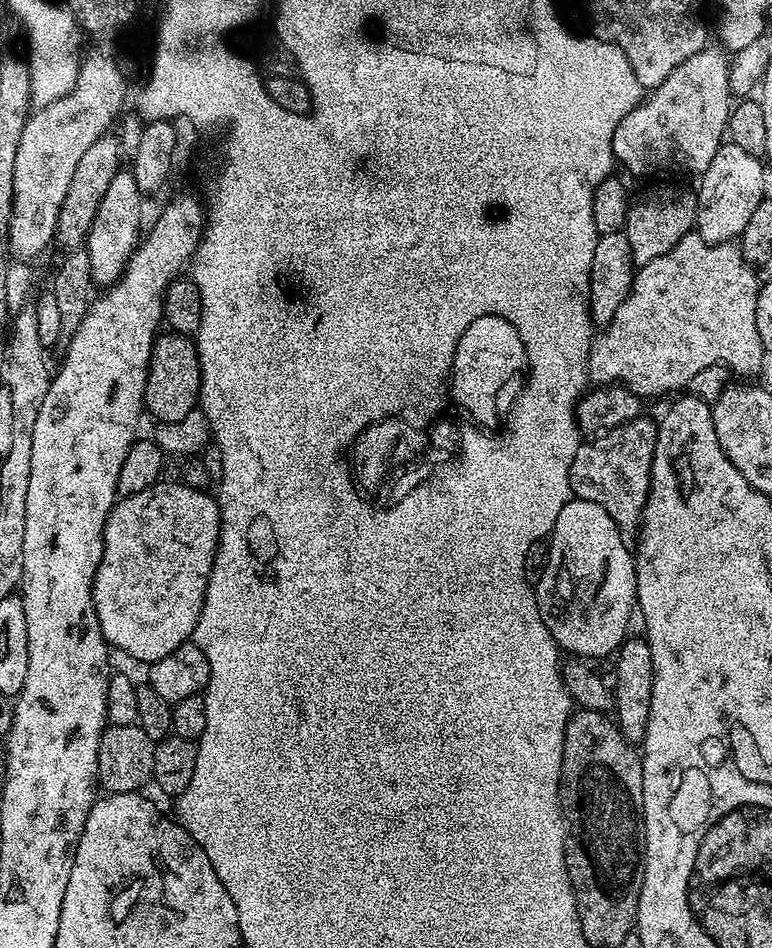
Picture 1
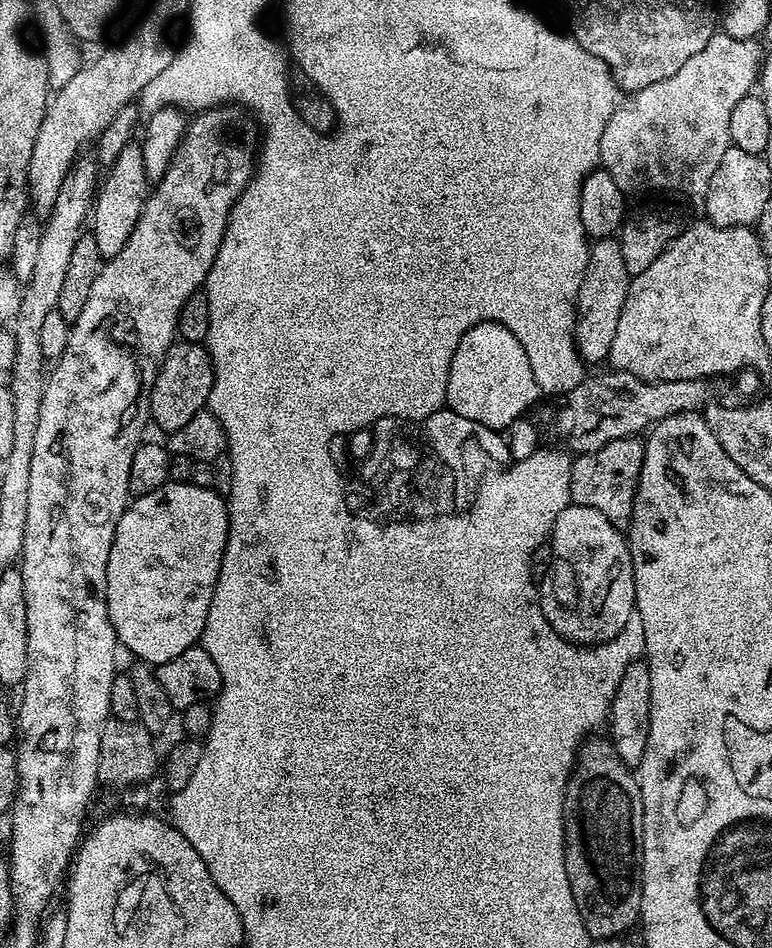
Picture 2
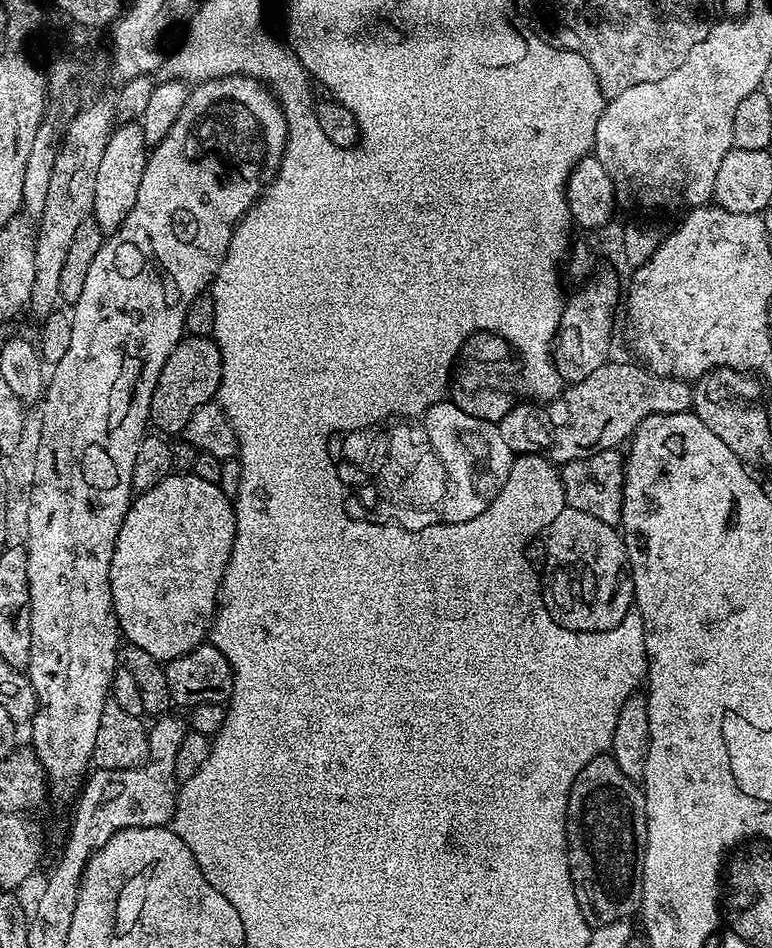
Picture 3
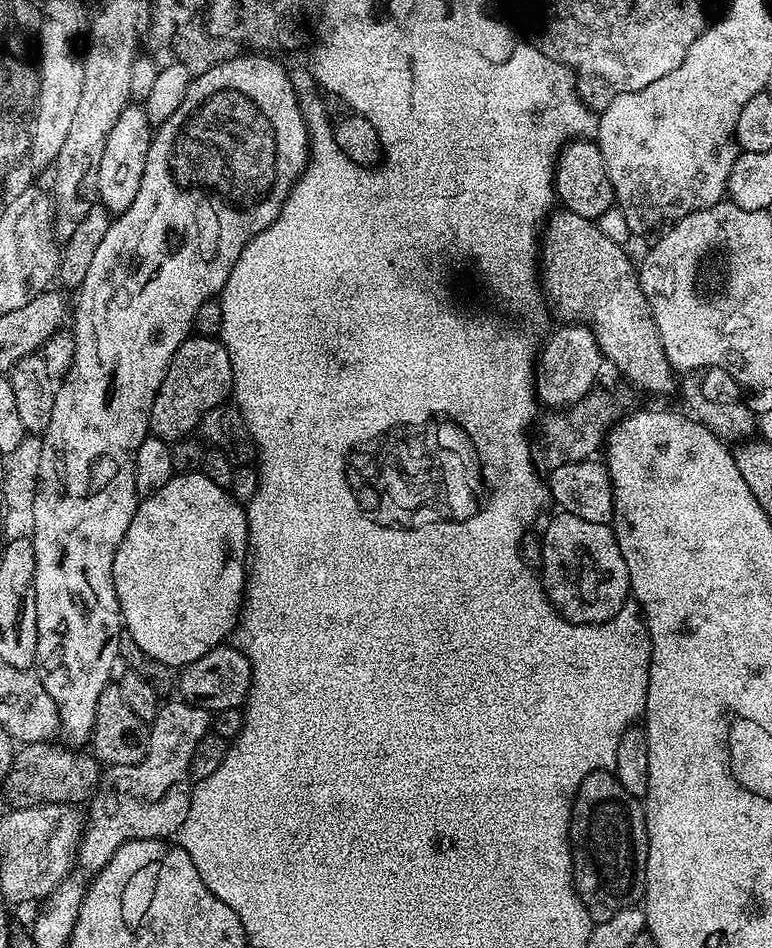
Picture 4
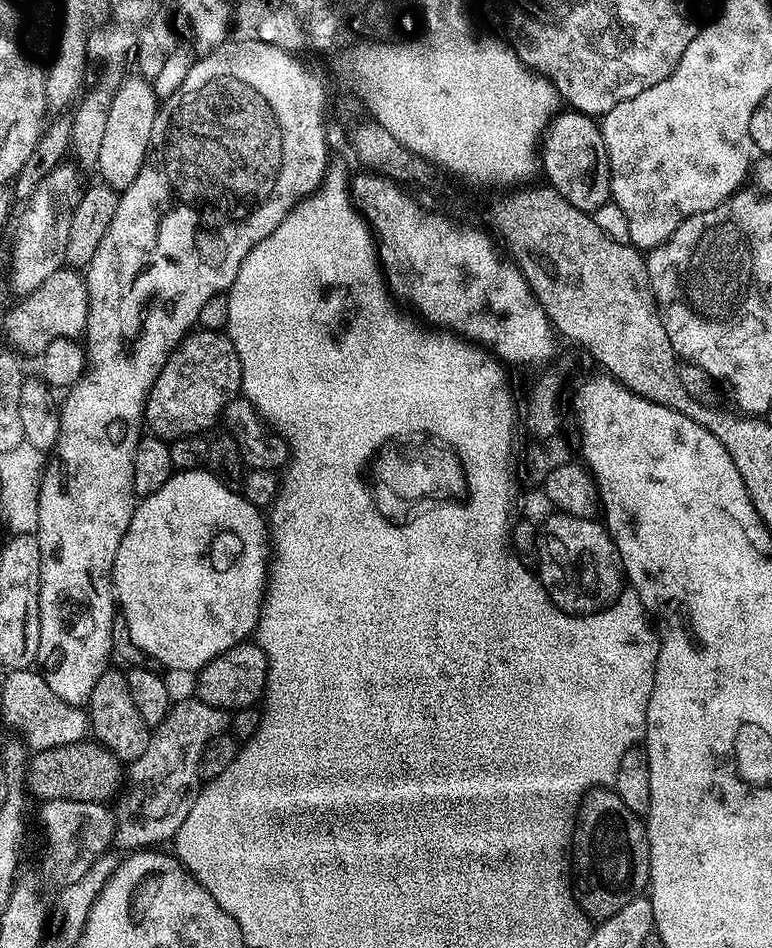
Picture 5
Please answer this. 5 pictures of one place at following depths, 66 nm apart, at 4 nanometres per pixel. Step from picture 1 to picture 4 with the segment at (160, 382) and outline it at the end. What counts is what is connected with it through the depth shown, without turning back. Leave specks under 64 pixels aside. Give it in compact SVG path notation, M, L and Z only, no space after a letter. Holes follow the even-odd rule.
M193 334L178 346L174 358L170 358L170 366L148 414L151 435L169 442L183 440L199 429L203 416L231 396L232 363L226 346L217 337Z

